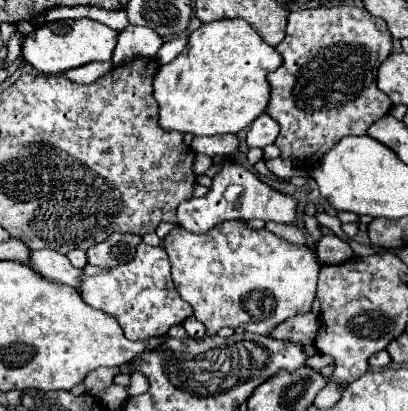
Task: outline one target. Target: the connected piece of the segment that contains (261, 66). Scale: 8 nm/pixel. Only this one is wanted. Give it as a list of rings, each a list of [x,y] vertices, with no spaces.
[[[227,18],[227,20],[217,20],[217,22],[201,24],[197,30],[193,30],[193,32],[189,34],[189,50],[187,50],[187,46],[185,46],[183,52],[181,52],[173,62],[161,66],[161,68],[157,70],[157,74],[155,74],[155,80],[153,80],[153,96],[155,96],[157,104],[159,104],[159,126],[161,126],[163,130],[177,130],[177,132],[183,132],[183,134],[189,132],[189,134],[193,134],[193,136],[237,134],[239,130],[247,128],[259,114],[265,112],[265,108],[267,108],[267,104],[269,104],[269,94],[271,94],[271,86],[267,84],[267,74],[273,72],[273,70],[277,70],[277,68],[281,66],[281,62],[283,62],[283,60],[281,60],[281,54],[279,54],[273,46],[269,46],[269,44],[257,34],[257,30],[255,30],[249,22],[245,22],[245,20],[241,20],[241,18]]]

